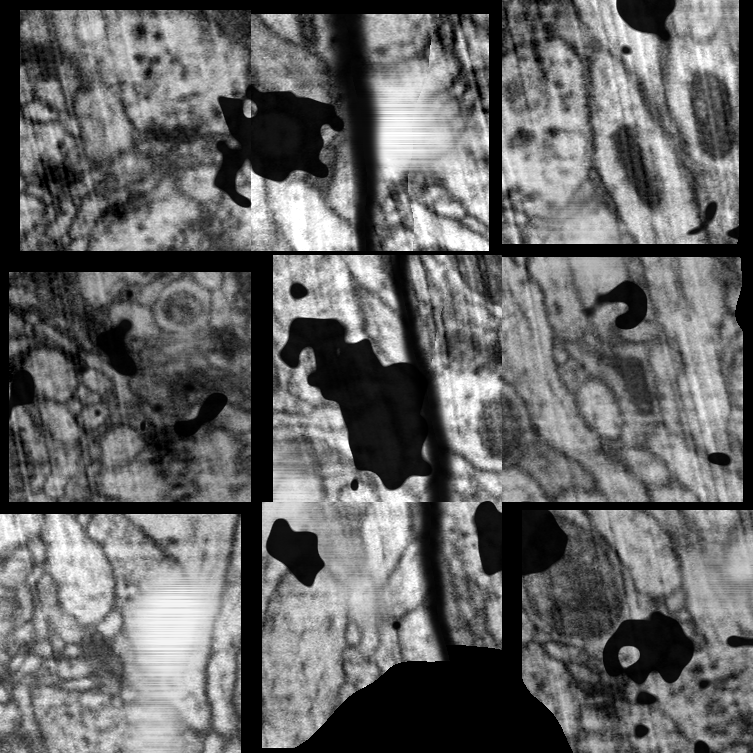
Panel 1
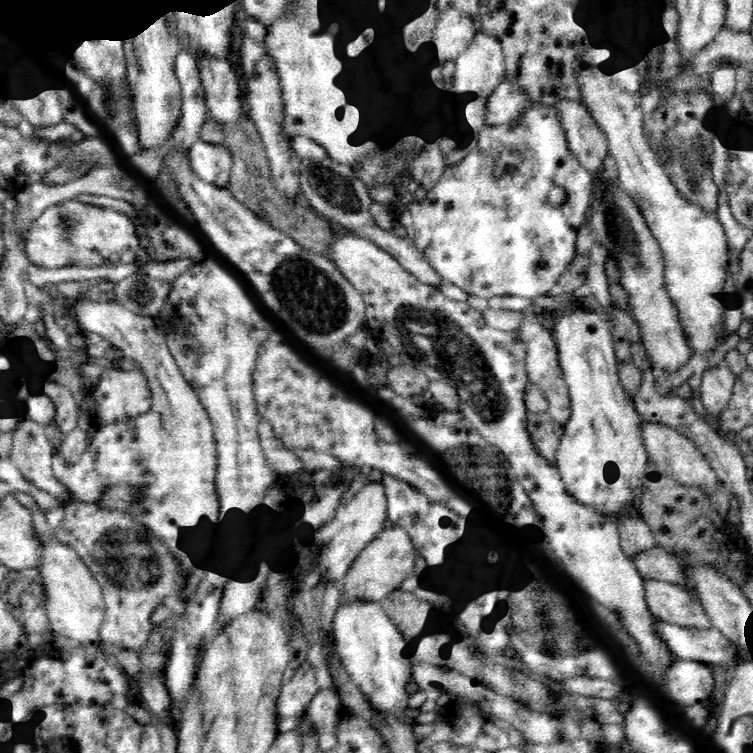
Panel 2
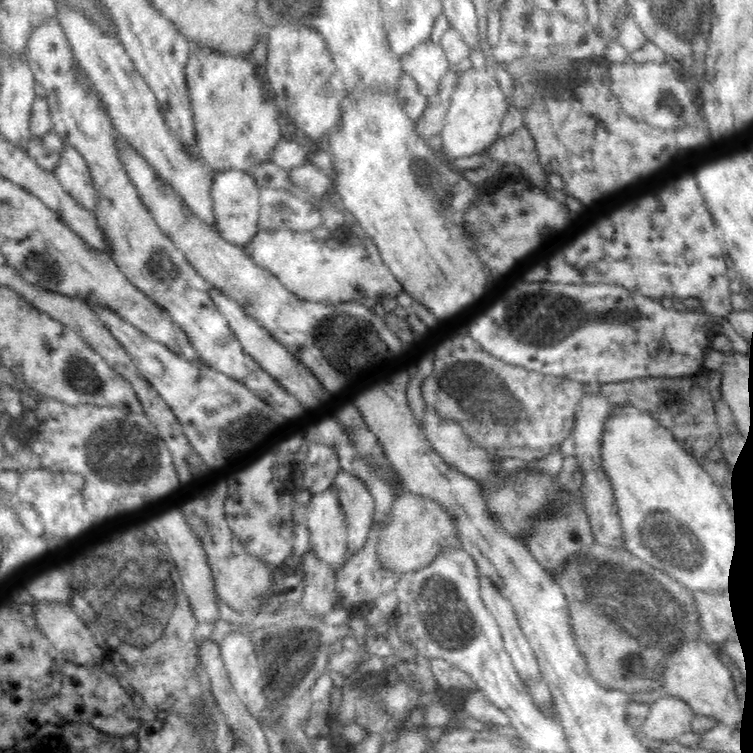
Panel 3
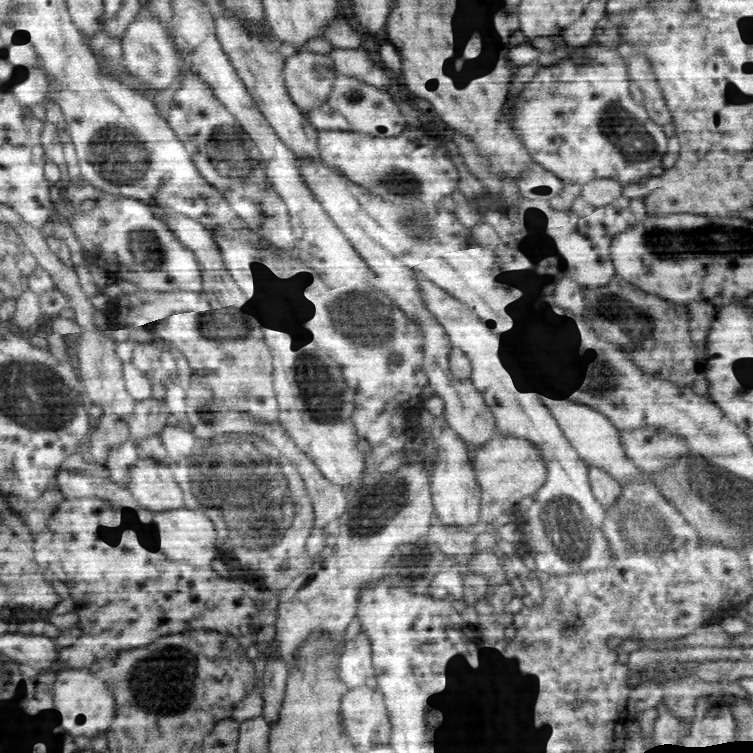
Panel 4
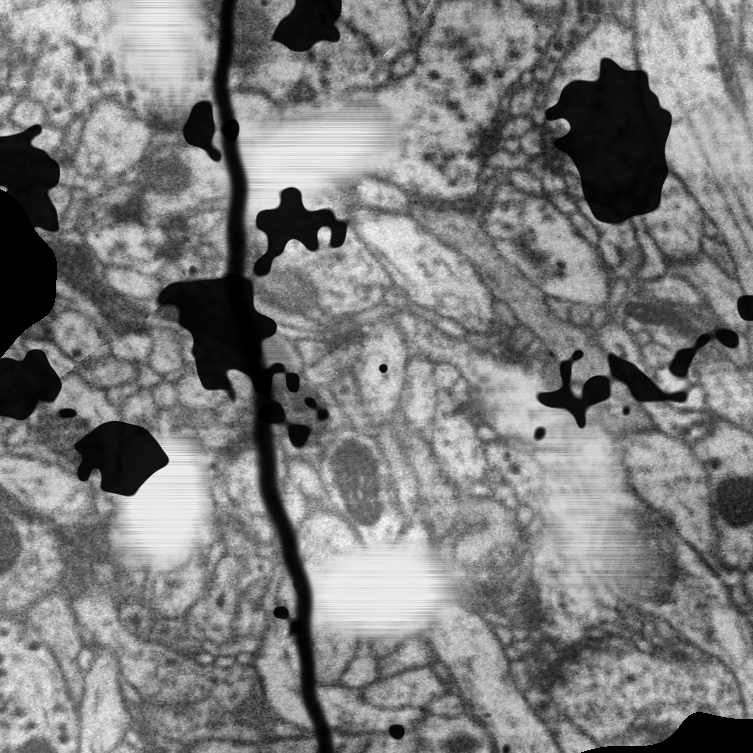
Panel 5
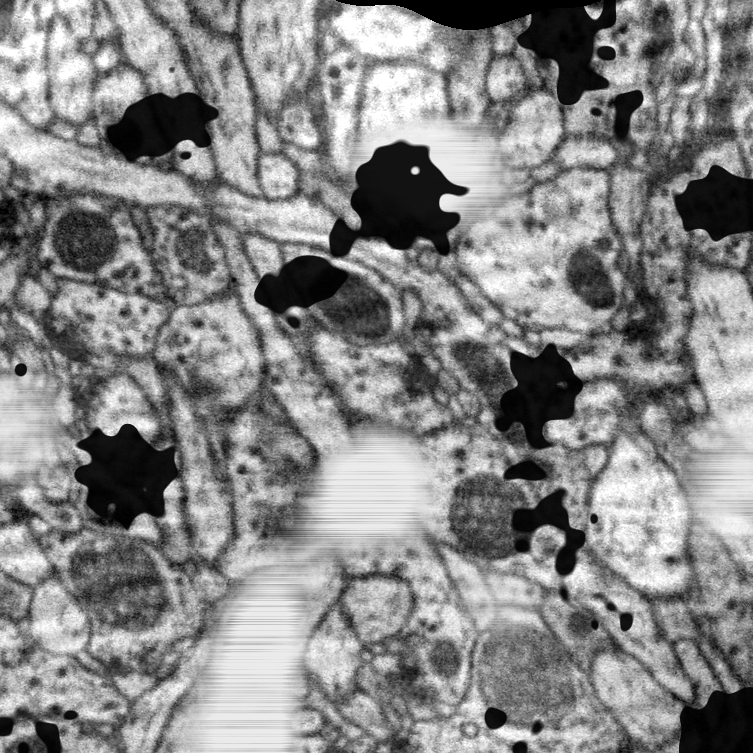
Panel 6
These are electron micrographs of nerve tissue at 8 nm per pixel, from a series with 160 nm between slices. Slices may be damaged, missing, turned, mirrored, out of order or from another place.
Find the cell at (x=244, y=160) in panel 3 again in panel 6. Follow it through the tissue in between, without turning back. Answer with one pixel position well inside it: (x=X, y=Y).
(x=278, y=39)

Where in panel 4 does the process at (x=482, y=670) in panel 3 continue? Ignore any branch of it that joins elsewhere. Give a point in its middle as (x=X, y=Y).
(x=562, y=525)

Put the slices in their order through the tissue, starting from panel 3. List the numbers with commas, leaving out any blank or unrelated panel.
3, 4, 6, 2, 1, 5

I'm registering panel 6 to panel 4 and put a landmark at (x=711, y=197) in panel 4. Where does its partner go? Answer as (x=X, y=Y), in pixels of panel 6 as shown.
(x=629, y=352)

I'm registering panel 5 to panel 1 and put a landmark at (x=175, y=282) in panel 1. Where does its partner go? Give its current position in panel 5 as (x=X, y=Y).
(x=198, y=253)

